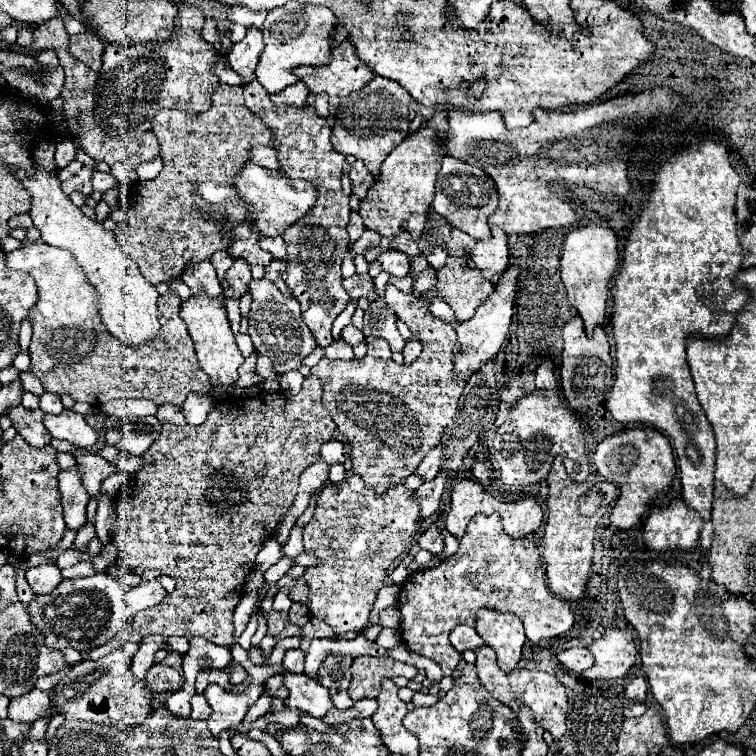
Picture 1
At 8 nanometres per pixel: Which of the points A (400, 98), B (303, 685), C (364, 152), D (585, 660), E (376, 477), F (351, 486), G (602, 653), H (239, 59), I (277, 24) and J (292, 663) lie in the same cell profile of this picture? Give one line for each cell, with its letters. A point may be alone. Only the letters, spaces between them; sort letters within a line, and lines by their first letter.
A C
B
D
E
F
G
H
I
J

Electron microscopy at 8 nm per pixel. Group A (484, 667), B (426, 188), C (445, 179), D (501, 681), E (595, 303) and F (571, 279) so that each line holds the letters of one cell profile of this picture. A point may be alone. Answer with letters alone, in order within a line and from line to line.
A D
B
C
E F

